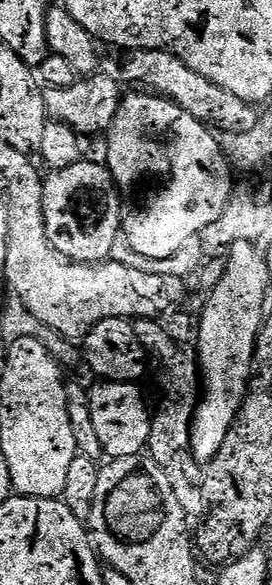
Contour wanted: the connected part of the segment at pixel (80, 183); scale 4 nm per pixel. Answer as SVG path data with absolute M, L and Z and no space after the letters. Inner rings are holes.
M80 160L69 168L50 171L43 178L41 212L47 243L67 261L94 264L114 255L115 241L121 238L125 202L115 177L102 161Z

